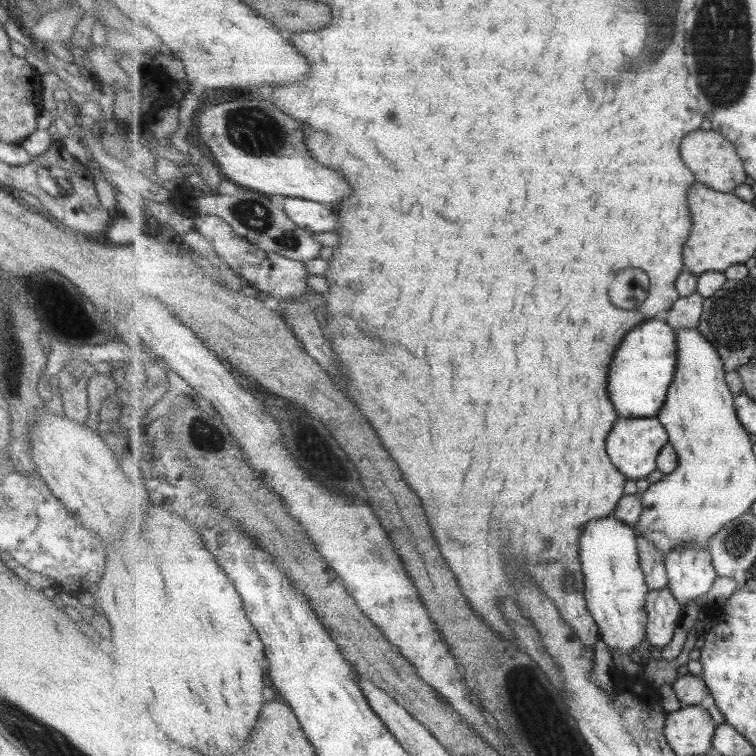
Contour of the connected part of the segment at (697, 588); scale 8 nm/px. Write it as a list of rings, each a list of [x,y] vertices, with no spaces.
[[[682,546],[666,555],[668,587],[685,607],[692,600],[705,596],[717,580],[717,571],[707,548]]]

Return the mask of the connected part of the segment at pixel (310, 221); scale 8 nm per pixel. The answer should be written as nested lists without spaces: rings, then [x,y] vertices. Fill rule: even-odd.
[[[282,198],[283,210],[301,229],[313,233],[336,232],[338,216],[332,206],[312,202],[303,198]]]

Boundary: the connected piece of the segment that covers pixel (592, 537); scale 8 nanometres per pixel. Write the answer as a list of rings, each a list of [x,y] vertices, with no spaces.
[[[614,515],[593,520],[585,528],[580,547],[588,609],[610,653],[630,657],[635,648],[647,640],[648,633],[646,600],[651,590],[640,563],[639,536],[635,526],[627,525]]]

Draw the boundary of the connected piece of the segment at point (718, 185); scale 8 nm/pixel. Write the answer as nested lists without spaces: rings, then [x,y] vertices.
[[[709,129],[694,130],[683,140],[681,146],[682,159],[687,162],[687,167],[695,174],[699,183],[704,183],[719,193],[733,193],[737,186],[745,184],[749,178],[743,159],[732,142],[729,142],[723,134]]]

